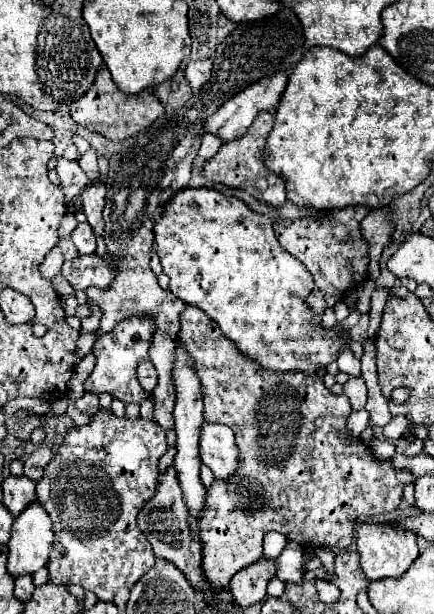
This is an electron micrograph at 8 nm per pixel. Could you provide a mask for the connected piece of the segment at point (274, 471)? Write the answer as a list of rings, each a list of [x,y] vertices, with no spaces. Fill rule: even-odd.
[[[188,305],[180,315],[180,325],[178,339],[192,355],[202,381],[204,421],[232,427],[240,449],[238,477],[230,477],[230,481],[214,479],[206,489],[206,513],[202,513],[202,521],[198,523],[204,543],[202,569],[214,589],[226,587],[236,571],[262,557],[262,539],[268,531],[278,531],[302,547],[348,547],[354,521],[362,515],[390,513],[398,507],[404,485],[414,481],[414,477],[408,471],[396,471],[390,461],[378,463],[364,441],[348,435],[346,419],[352,407],[344,395],[332,395],[318,375],[300,371],[278,373],[258,367],[256,361],[244,357],[236,345],[220,333],[218,325],[210,321],[202,309]]]

